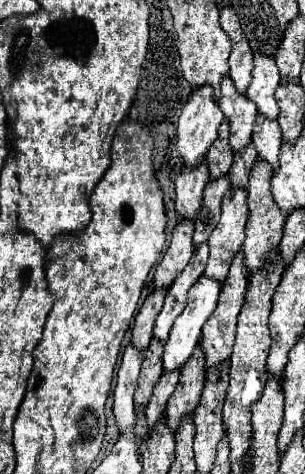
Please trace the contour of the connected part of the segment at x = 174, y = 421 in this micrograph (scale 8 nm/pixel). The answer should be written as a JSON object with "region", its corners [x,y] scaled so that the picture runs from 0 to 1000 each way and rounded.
{"region":[[[646,732],[633,753],[620,757],[620,766],[600,774],[587,812],[548,850],[541,892],[561,901],[567,914],[587,905],[593,884],[613,876],[633,876],[633,867],[646,863],[666,816],[672,816],[666,745],[659,745],[659,732]]]}

